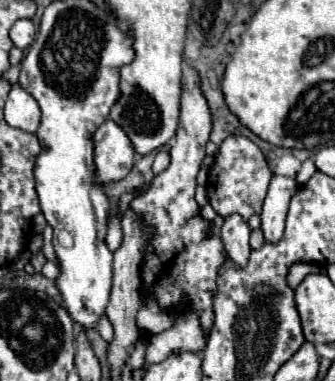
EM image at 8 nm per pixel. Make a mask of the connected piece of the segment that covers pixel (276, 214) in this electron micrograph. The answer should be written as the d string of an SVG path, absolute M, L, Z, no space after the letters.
M274 175L262 209L262 233L266 243L278 243L284 235L284 221L288 213L288 203L292 195L298 191L298 185L292 177Z

